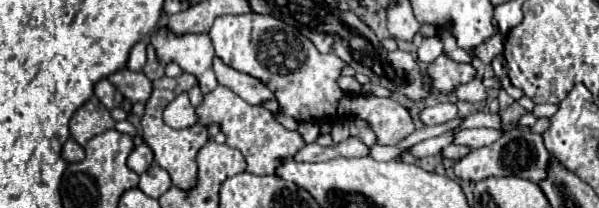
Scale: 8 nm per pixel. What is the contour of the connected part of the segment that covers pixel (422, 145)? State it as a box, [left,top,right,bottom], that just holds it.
[408,130,456,160]

